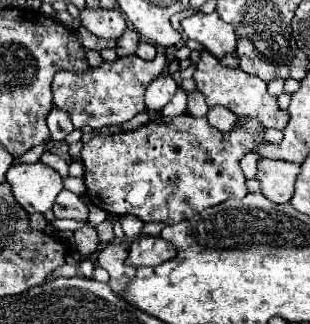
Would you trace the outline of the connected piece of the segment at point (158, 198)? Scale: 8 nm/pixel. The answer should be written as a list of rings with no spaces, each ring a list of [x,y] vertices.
[[[182,113],[176,117],[158,117],[136,131],[116,133],[116,135],[94,135],[84,141],[82,163],[86,167],[84,181],[88,187],[88,197],[100,209],[106,209],[114,215],[136,215],[146,223],[166,223],[176,225],[194,217],[208,207],[220,205],[228,199],[242,199],[248,195],[246,177],[240,169],[240,159],[258,145],[266,145],[264,127],[254,117],[238,117],[236,125],[230,131],[220,131],[208,123],[206,117],[194,117]]]

